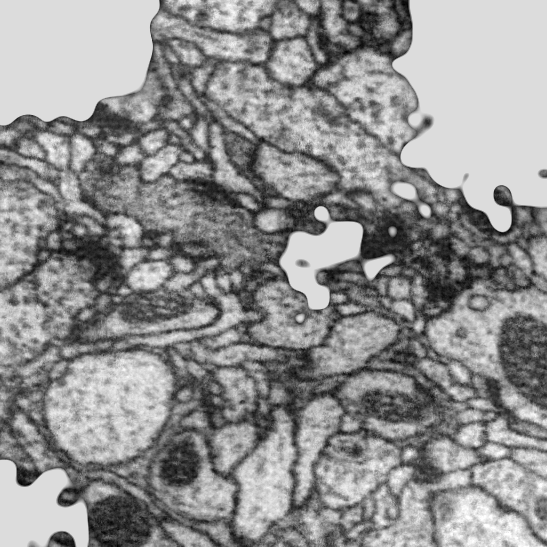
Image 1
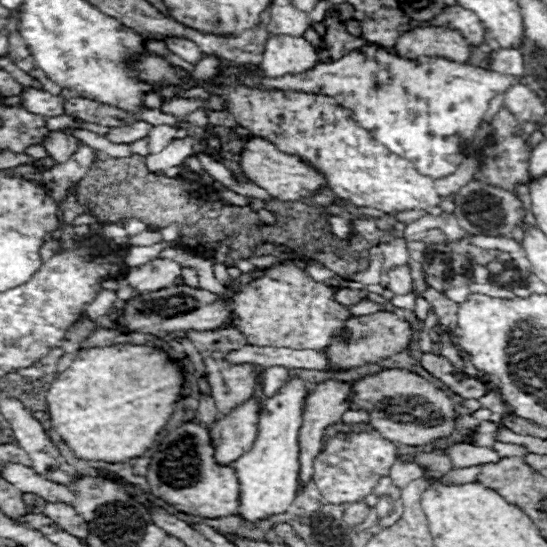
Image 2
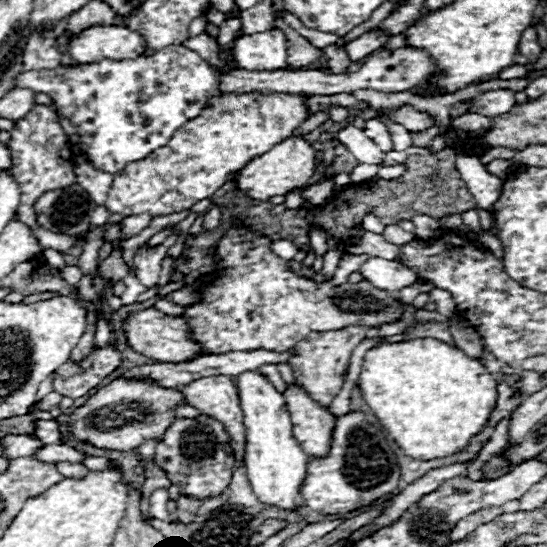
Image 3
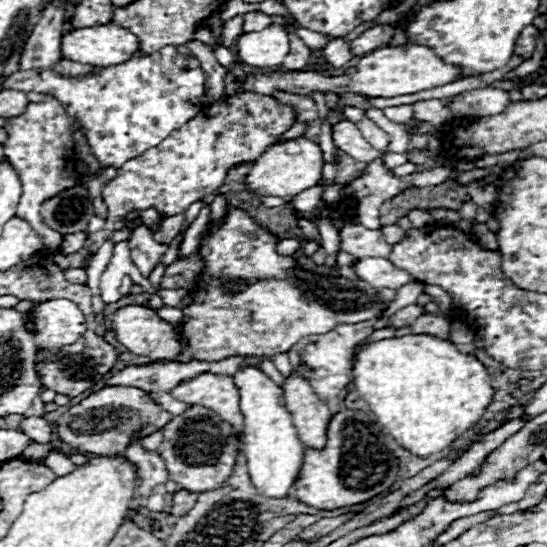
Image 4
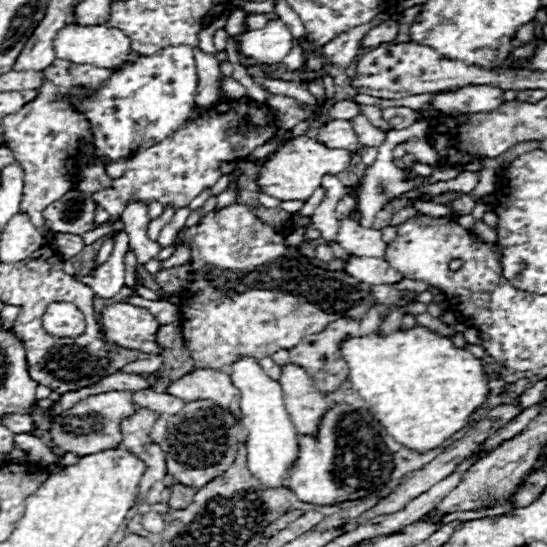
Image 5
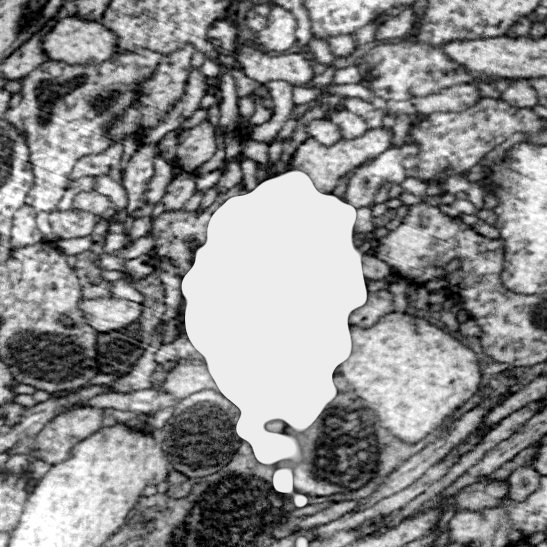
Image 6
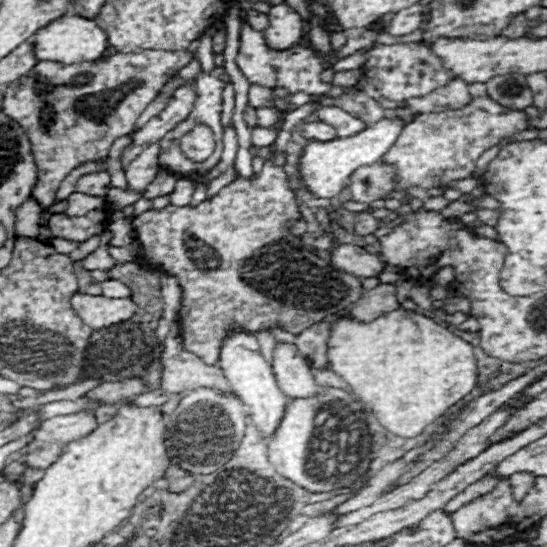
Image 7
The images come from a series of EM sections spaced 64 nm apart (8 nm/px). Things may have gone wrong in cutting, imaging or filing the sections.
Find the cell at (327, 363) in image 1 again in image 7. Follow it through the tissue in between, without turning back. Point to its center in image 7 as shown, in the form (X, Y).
(96, 312)

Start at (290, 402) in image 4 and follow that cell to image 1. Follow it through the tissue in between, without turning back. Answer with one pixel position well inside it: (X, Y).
(231, 441)

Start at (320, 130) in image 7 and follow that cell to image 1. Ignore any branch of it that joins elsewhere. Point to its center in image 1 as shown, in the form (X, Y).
(152, 166)

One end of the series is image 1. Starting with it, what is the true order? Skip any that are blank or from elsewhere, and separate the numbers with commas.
1, 2, 3, 4, 5, 6, 7

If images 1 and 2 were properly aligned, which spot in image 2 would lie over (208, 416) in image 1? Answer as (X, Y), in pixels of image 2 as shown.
(208, 416)

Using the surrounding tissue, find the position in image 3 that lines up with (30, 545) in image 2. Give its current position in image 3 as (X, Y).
(516, 545)

